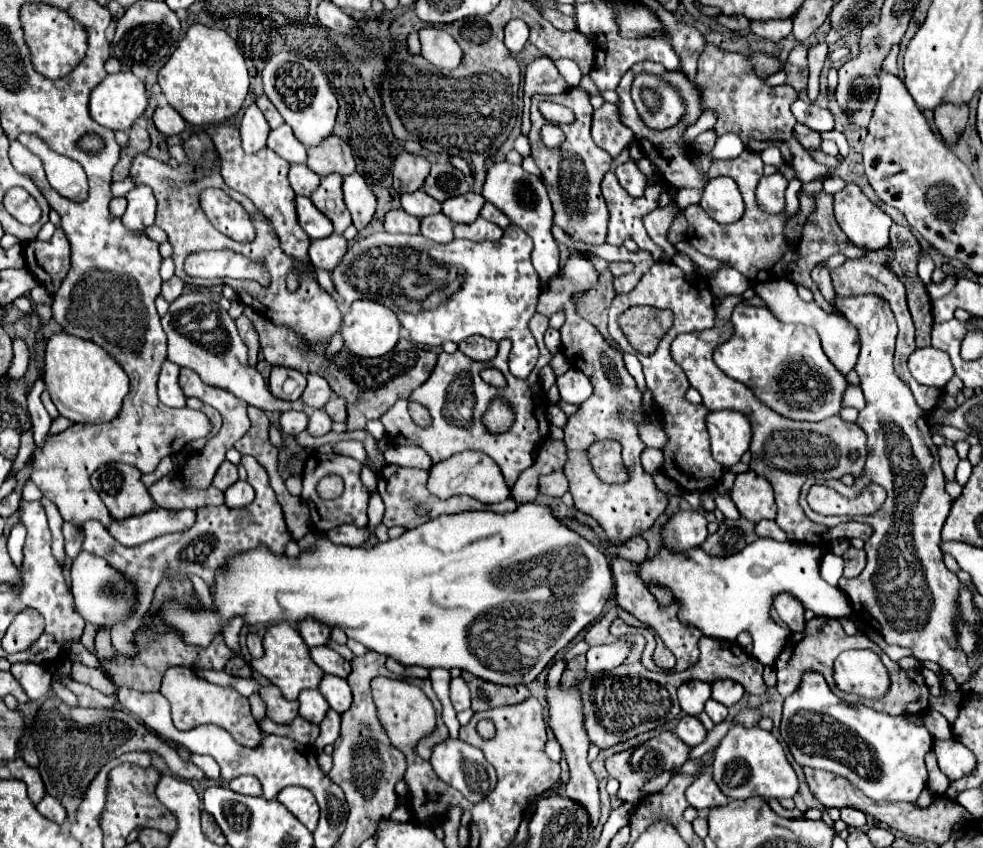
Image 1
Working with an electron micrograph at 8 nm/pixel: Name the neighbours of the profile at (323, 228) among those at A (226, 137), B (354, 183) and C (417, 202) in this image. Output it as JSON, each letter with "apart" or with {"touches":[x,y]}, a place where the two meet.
{"A":{"touches":[297,219]},"B":"apart","C":"apart"}

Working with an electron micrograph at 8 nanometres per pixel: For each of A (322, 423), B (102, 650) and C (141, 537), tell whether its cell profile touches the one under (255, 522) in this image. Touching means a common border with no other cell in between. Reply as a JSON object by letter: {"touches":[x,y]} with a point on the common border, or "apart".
{"A":"apart","B":{"touches":[111,641]},"C":{"touches":[152,538]}}

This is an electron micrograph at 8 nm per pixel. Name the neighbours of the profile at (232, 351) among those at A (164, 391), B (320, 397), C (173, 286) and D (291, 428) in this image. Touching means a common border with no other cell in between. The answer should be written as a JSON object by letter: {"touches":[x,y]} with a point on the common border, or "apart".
{"A":{"touches":[174,363]},"B":{"touches":[305,403]},"C":{"touches":[177,297]},"D":{"touches":[295,410]}}

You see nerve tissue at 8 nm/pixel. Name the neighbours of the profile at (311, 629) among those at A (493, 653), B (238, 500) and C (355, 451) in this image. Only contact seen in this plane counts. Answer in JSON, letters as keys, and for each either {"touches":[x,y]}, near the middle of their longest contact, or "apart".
{"A":{"touches":[313,618]},"B":"apart","C":"apart"}

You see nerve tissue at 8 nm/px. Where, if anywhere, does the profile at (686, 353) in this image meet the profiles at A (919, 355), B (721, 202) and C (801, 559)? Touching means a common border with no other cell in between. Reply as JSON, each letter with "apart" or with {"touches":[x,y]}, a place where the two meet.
{"A":"apart","B":"apart","C":{"touches":[805,543]}}

